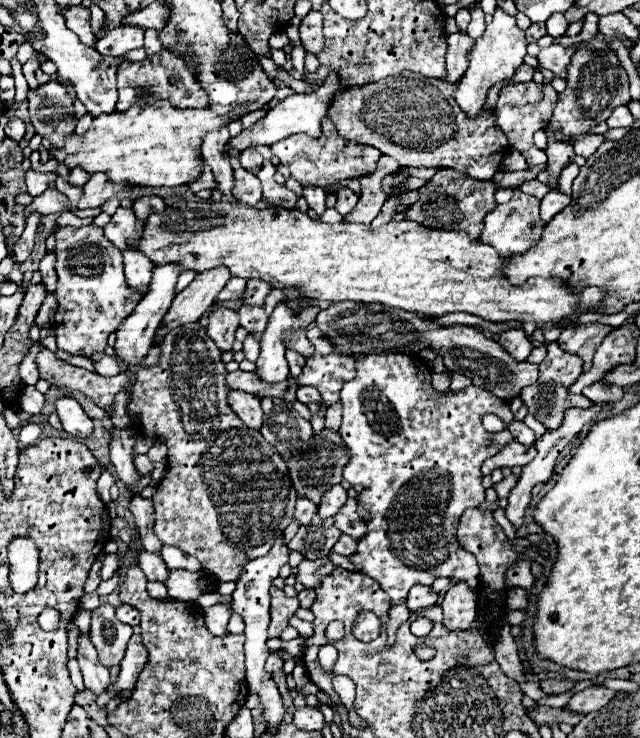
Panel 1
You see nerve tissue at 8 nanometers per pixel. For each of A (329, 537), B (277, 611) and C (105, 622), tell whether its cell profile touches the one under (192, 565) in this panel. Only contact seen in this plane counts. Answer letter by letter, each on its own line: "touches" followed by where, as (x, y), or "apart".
A: apart
B: apart
C: apart

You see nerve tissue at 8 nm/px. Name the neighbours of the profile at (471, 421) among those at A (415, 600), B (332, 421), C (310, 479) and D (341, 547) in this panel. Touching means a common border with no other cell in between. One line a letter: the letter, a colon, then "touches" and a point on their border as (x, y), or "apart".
A: touches (415, 585)
B: touches (342, 413)
C: touches (347, 450)
D: touches (355, 550)

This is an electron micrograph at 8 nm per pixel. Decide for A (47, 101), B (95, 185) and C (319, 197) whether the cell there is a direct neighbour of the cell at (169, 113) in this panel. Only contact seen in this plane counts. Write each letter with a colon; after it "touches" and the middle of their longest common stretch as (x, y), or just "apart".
A: touches (64, 141)
B: touches (112, 181)
C: apart

